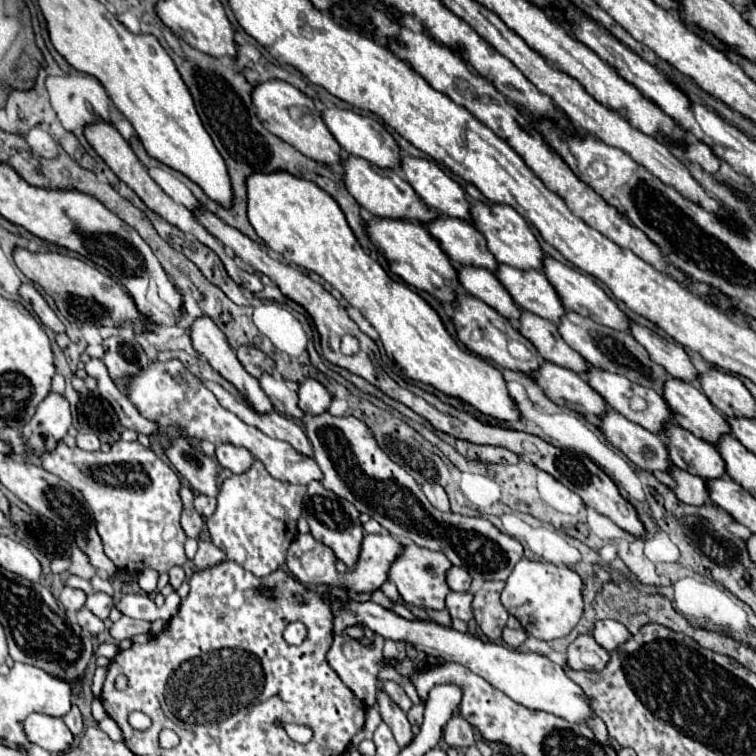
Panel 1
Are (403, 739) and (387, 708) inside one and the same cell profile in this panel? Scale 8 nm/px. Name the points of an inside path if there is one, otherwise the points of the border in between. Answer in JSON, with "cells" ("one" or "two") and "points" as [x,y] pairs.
{"cells":"one","points":[[395,722]]}

